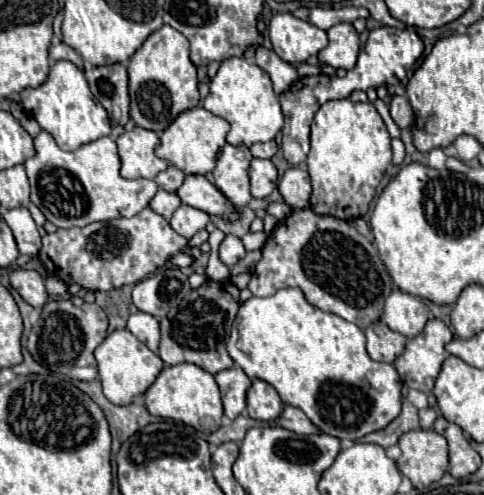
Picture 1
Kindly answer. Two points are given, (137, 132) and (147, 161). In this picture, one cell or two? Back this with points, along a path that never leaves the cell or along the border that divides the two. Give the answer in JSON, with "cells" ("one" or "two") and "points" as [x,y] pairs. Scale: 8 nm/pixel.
{"cells":"one","points":[[142,147]]}

